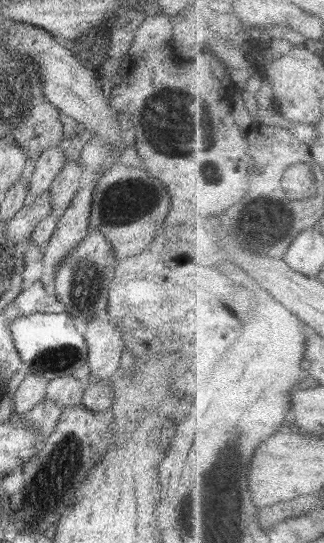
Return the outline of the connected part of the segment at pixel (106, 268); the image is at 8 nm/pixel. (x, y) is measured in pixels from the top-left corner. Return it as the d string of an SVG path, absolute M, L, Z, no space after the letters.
M97 230L90 232L62 261L63 264L59 264L55 272L54 284L55 296L67 308L65 313L68 313L74 321L88 322L101 317L105 311L103 307L107 305L109 283L113 279L114 266L117 264L113 246L107 240L107 236Z

